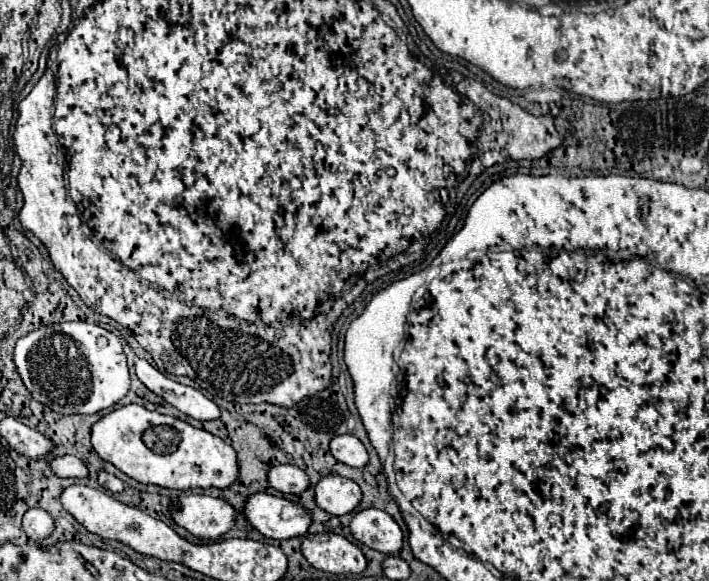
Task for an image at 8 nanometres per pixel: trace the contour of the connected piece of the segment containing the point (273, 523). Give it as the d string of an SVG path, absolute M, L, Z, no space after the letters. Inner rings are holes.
M256 493L244 507L248 523L270 539L292 539L308 533L312 513L300 503L270 493Z

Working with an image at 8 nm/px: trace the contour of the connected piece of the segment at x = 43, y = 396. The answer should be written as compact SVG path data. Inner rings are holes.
M78 321L38 327L36 331L18 339L14 363L32 397L64 415L94 415L116 405L131 387L120 339L94 323Z

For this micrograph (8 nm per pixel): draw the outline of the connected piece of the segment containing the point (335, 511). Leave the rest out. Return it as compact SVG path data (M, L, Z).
M328 475L316 485L316 503L320 509L332 515L348 515L358 509L362 501L362 489L352 479L340 475Z

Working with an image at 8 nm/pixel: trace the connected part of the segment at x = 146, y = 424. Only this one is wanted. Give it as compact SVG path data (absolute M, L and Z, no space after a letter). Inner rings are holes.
M124 405L96 421L92 445L104 461L140 483L184 491L196 487L226 489L238 479L236 451L228 443L178 417L154 413L140 405Z

